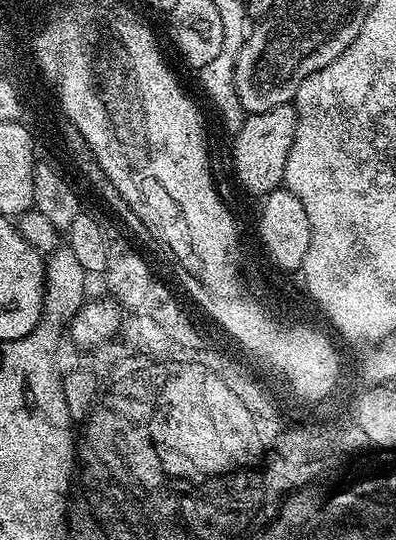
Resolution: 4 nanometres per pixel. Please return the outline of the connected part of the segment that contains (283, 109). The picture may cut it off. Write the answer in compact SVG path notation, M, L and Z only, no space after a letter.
M293 104L272 107L272 111L260 111L242 118L242 126L234 137L234 173L238 181L257 199L279 188L284 182L284 163L288 163L288 151L296 135L298 112Z

